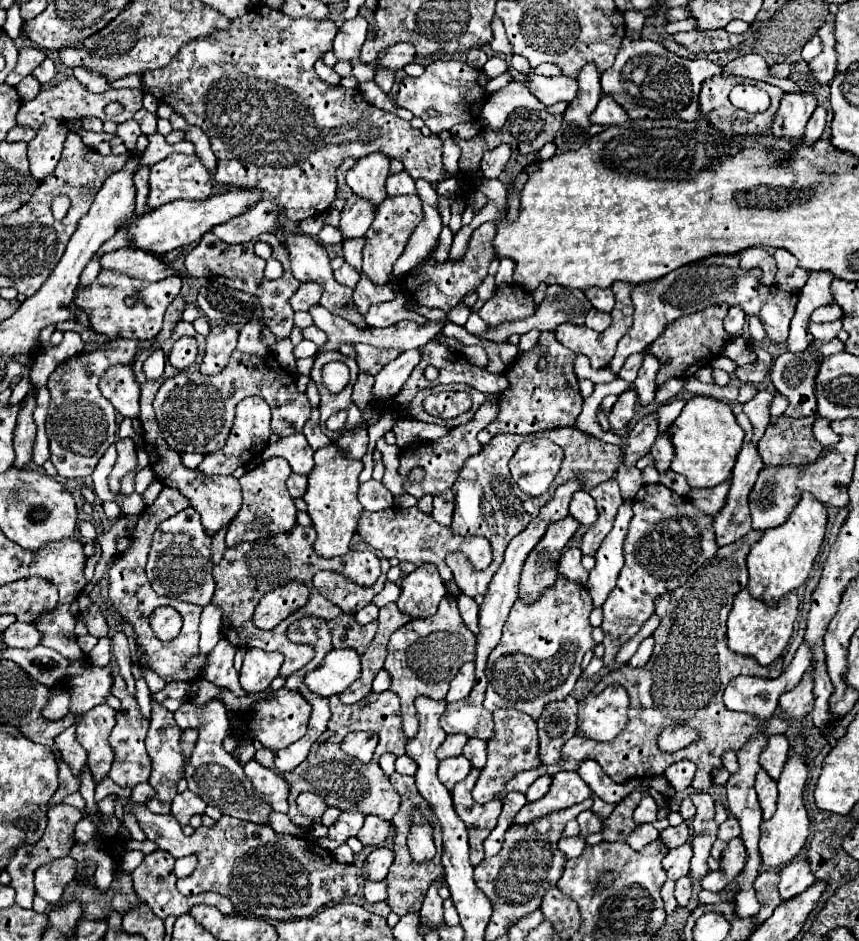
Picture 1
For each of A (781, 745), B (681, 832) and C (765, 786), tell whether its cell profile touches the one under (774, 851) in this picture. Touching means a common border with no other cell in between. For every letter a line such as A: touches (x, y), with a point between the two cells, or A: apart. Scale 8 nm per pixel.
A: touches (782, 768)
B: apart
C: touches (775, 802)

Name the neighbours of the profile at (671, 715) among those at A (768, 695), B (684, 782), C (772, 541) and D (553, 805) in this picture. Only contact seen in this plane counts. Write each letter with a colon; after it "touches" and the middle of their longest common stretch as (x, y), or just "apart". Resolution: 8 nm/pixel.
A: touches (743, 711)
B: touches (683, 759)
C: touches (746, 562)
D: touches (563, 770)

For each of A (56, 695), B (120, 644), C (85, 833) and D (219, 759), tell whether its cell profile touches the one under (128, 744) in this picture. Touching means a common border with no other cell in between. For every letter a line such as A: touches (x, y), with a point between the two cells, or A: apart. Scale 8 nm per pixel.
A: apart
B: touches (124, 682)
C: apart
D: apart

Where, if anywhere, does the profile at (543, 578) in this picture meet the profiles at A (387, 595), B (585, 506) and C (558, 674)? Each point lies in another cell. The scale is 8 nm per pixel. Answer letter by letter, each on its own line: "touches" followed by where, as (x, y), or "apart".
A: apart
B: touches (574, 519)
C: touches (540, 596)

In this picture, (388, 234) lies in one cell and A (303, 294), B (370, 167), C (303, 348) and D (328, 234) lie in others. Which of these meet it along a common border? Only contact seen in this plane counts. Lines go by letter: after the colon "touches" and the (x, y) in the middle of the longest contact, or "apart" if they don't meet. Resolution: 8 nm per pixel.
A: apart
B: touches (380, 202)
C: apart
D: apart

